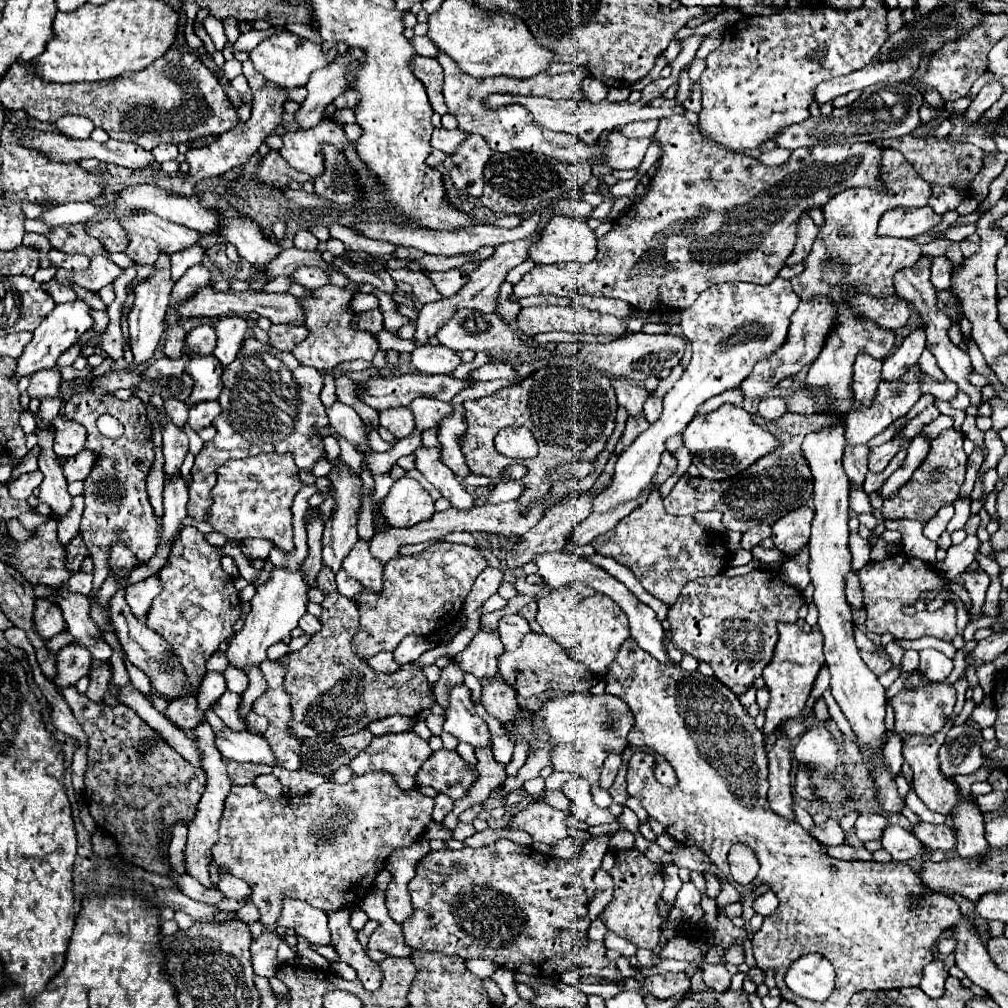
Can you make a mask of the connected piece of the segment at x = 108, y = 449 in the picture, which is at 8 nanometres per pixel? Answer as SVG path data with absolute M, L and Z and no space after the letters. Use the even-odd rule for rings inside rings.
M73 394L65 402L65 418L75 420L85 426L87 442L85 450L97 454L97 462L91 474L83 480L85 490L85 512L81 518L81 538L93 556L95 562L95 578L93 578L93 592L103 584L107 574L107 552L109 544L121 540L125 542L137 560L145 564L157 552L157 520L153 506L149 504L147 494L147 476L153 468L153 440L151 440L151 422L147 418L147 406L137 396L131 396L127 402L117 398L97 398L97 394ZM101 414L113 414L123 426L125 434L117 440L105 438L95 428L95 420Z

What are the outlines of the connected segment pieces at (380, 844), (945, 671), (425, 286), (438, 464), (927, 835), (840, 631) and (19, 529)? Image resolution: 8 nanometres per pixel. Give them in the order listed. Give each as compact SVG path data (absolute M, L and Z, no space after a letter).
M369 772L347 784L323 782L313 792L293 798L269 798L255 786L231 786L231 794L225 800L223 816L219 820L219 840L211 852L221 868L255 886L251 898L261 912L263 924L261 938L251 944L255 974L273 976L277 970L277 932L273 930L283 898L307 900L311 906L325 912L357 904L373 886L373 880L383 870L389 854L399 846L409 846L425 832L431 822L433 804L435 798L423 796L417 790L399 790L389 774L379 772Z
M927 648L927 650L921 650L921 664L919 664L919 670L933 682L943 682L945 678L949 678L951 670L953 670L953 662L941 654L939 650L935 648Z
M387 268L387 272L391 274L391 278L395 282L405 282L411 286L413 294L417 296L419 304L425 304L425 302L437 302L441 300L441 294L437 292L437 288L433 286L433 282L423 274L423 272L411 272L411 270L405 270L405 268Z
M417 448L415 456L417 456L417 470L443 494L443 498L447 498L451 502L453 508L457 510L471 510L475 506L475 500L471 494L467 494L467 490L461 486L461 482L457 480L457 476L439 460L439 452L441 448Z
M919 822L913 826L913 834L931 850L939 848L943 852L951 852L957 846L953 830L945 824L937 826L937 824L929 824L929 822Z
M823 428L817 434L809 434L803 440L803 456L807 458L813 472L813 502L815 518L811 524L809 538L809 572L811 584L815 586L815 606L819 610L819 628L825 636L825 662L831 670L831 694L841 706L843 714L851 722L853 732L857 734L861 746L871 746L877 762L873 764L871 776L877 782L877 800L887 812L899 812L905 800L899 796L895 782L891 780L883 756L875 754L875 748L885 734L885 688L879 684L877 676L865 666L859 656L859 650L853 640L853 618L851 608L845 596L845 576L851 572L851 552L849 552L849 480L843 472L841 458L845 448L843 428Z
M13 518L7 526L9 526L9 534L19 542L25 542L27 538L31 538L31 534L35 534L35 530L27 530L17 518Z

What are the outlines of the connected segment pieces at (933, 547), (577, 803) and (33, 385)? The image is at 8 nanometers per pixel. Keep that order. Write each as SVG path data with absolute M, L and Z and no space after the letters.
M885 520L885 528L901 532L904 554L917 557L927 564L934 564L938 546L923 535L923 526L925 522L919 520Z
M575 776L571 778L565 786L563 786L563 793L571 802L571 814L579 820L583 820L589 826L601 826L601 824L611 824L615 820L615 816L605 810L599 808L589 792L589 784L585 778Z
M53 366L53 368L47 368L43 372L39 370L31 376L27 394L31 398L37 398L37 400L57 398L59 386L61 386L61 370L59 370L59 366Z

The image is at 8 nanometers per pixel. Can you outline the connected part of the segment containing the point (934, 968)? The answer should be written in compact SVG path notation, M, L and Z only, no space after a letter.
M935 958L935 962L931 962L925 970L923 970L923 982L919 984L919 988L929 996L929 998L939 998L945 994L945 980L947 980L947 972L943 968L943 962Z

